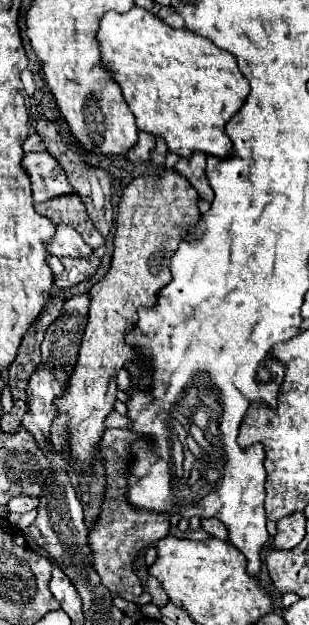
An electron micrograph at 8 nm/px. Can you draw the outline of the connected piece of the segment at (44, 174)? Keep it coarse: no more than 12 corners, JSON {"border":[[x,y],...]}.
{"border":[[29,152],[23,168],[33,200],[73,192],[67,174],[49,152]]}

